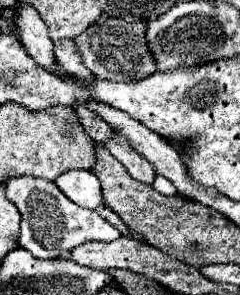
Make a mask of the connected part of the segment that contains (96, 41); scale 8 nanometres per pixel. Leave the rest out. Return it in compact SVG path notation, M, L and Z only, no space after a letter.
M99 18L95 24L91 24L83 34L73 38L77 44L77 50L81 54L83 64L103 80L141 80L155 72L155 60L149 54L147 38L145 38L147 26L143 22L125 22L121 18Z

